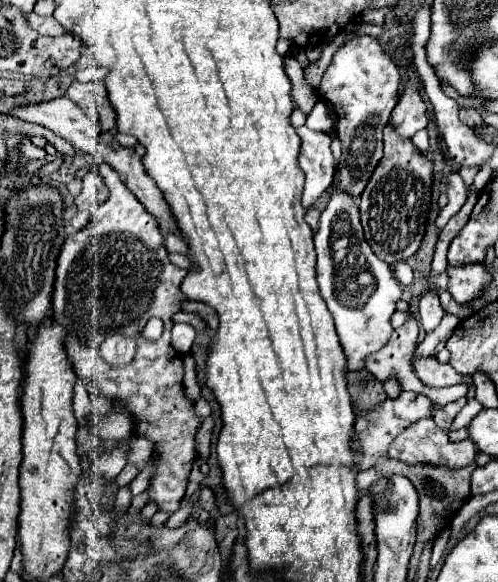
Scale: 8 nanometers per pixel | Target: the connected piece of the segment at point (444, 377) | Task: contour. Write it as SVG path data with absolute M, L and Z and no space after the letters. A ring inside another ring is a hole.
M425 357L425 359L413 359L411 367L415 375L429 387L447 387L447 385L457 385L457 383L469 383L469 393L467 399L475 397L475 387L471 383L469 375L459 375L453 371L449 363L439 363L437 357Z

